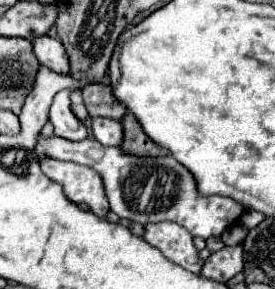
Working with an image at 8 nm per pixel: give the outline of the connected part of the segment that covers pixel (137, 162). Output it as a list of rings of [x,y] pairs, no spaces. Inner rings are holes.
[[[58,136],[38,138],[36,146],[38,156],[50,156],[56,160],[70,160],[76,164],[84,164],[94,168],[106,188],[106,196],[110,200],[110,210],[120,218],[128,218],[132,222],[150,224],[150,222],[176,222],[184,226],[192,236],[202,236],[204,240],[210,236],[222,236],[222,232],[234,224],[244,206],[228,196],[202,196],[198,192],[196,180],[190,170],[186,170],[174,156],[162,158],[138,158],[120,148],[106,148],[94,138],[86,138],[82,142],[70,142]],[[148,192],[148,200],[142,200],[142,194]]]

